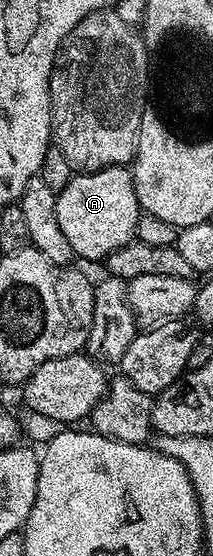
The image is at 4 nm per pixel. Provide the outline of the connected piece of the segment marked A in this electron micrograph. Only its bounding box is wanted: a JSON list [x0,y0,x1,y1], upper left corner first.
[56,166,140,262]

